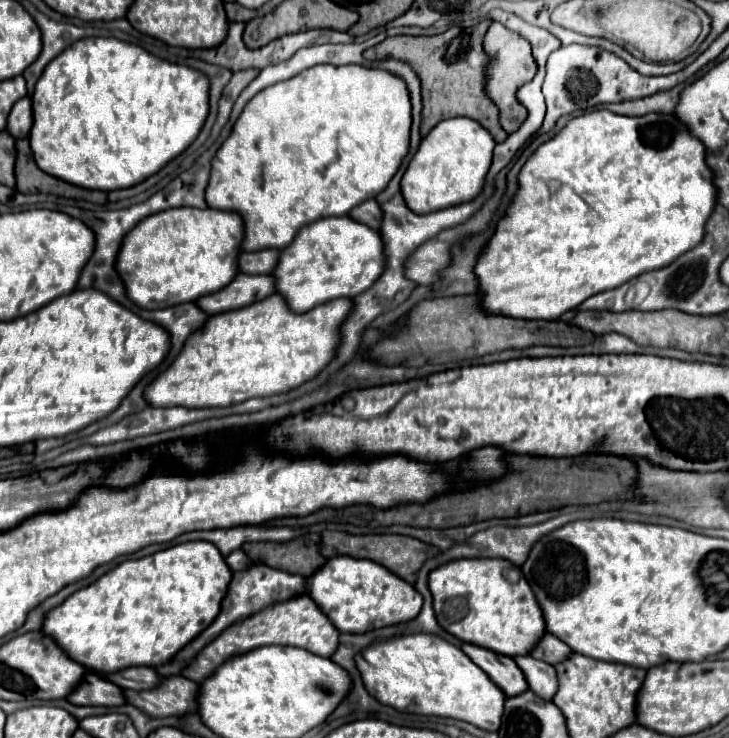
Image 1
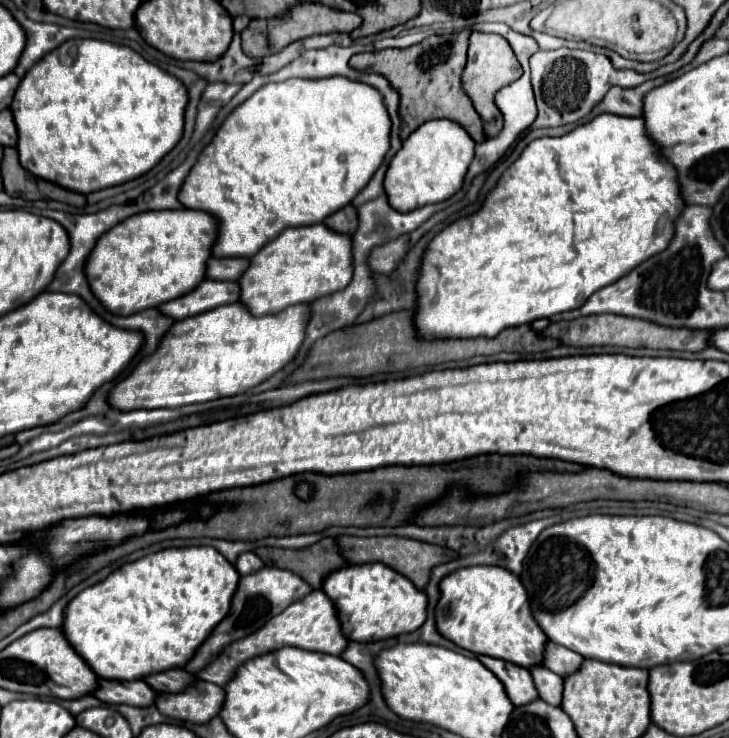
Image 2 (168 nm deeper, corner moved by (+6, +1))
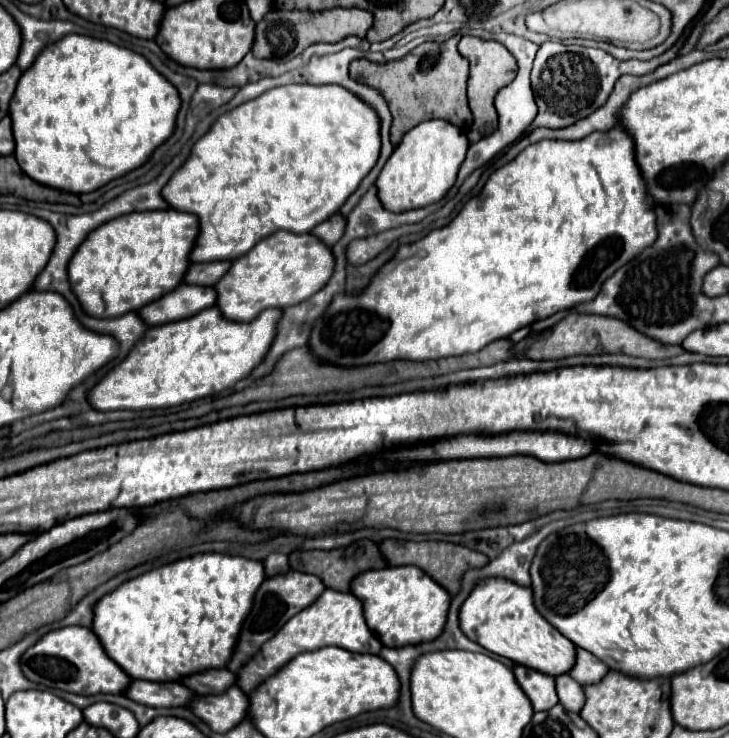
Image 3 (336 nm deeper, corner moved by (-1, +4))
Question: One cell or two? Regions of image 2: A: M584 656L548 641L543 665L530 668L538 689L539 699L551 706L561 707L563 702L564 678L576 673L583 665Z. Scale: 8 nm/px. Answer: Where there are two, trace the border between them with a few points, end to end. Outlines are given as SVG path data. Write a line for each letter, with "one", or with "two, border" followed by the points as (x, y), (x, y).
A: two, border (542, 665), (545, 665), (563, 679)

